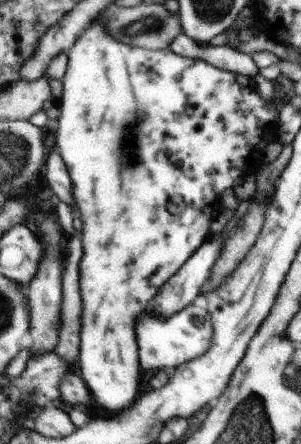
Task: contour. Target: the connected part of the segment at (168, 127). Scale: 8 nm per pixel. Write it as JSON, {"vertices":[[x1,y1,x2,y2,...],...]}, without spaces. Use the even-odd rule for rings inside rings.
{"vertices":[[96,22,94,26,86,26,84,28,84,32,82,32,82,36,78,36,78,42,72,46,70,53,68,54,69,61,67,63,67,71,62,79,63,83,63,95,59,100,59,107,61,110,60,117,56,120,56,142,60,144,57,146,58,148,62,148,59,150,61,152,62,159,66,164,68,164,68,169,70,172,70,177,74,182,74,195,76,196,76,205,79,207,81,213,81,221,84,226,84,260,82,260,82,266,80,266,80,272,82,272,82,276,80,276,80,286,82,286,82,298,84,298,84,318,82,318,82,354,80,354,80,368,82,368,82,376,84,376,84,380,86,380,86,384,88,384,88,390,92,388,92,398,94,398,94,402,92,402,93,407,91,407,91,412,96,412,98,414,98,410,94,410,94,406,98,406,98,408,102,408,102,410,106,410,108,414,120,414,122,410,126,410,126,408,130,408,132,404,134,404,134,400,136,400,136,396,138,396,138,392,140,392,140,356,138,356,138,342,136,342,136,322,138,322,138,318,146,312,146,308,148,308,148,304,152,302,152,298,160,292,160,288,180,270,180,268,184,267,184,264,187,264,187,261,191,259,193,255,204,245,206,240,209,240,212,230,212,222,214,218,218,215,222,214,223,205,220,203,220,196,222,196,222,192,224,190,228,190,228,188,236,188,236,184,238,184,238,180,243,176,248,176,250,174,257,174,260,171,260,168,263,165,263,158,265,154,265,149,270,148,270,146,274,146,274,148,282,149,283,146,280,146,280,143,277,141,277,117,279,116,279,105,274,100,273,102,262,102,260,100,260,92,258,92,258,86,255,86,255,82,252,77,248,76,240,76,240,74,234,74,234,72,226,72,226,70,222,71,220,68,216,68,216,66,212,66,212,64,208,64,208,62,204,62,202,60,194,60,192,58,184,58,183,56,178,56,178,54,174,54,172,50,149,50,148,48,130,48,130,46,126,46,126,44,122,44,122,42,118,42,110,32,108,32,108,28,106,26,102,26,100,22],[172,198,174,198,174,206,180,210,179,214,174,214,174,212,170,212,170,204,172,204]]}

